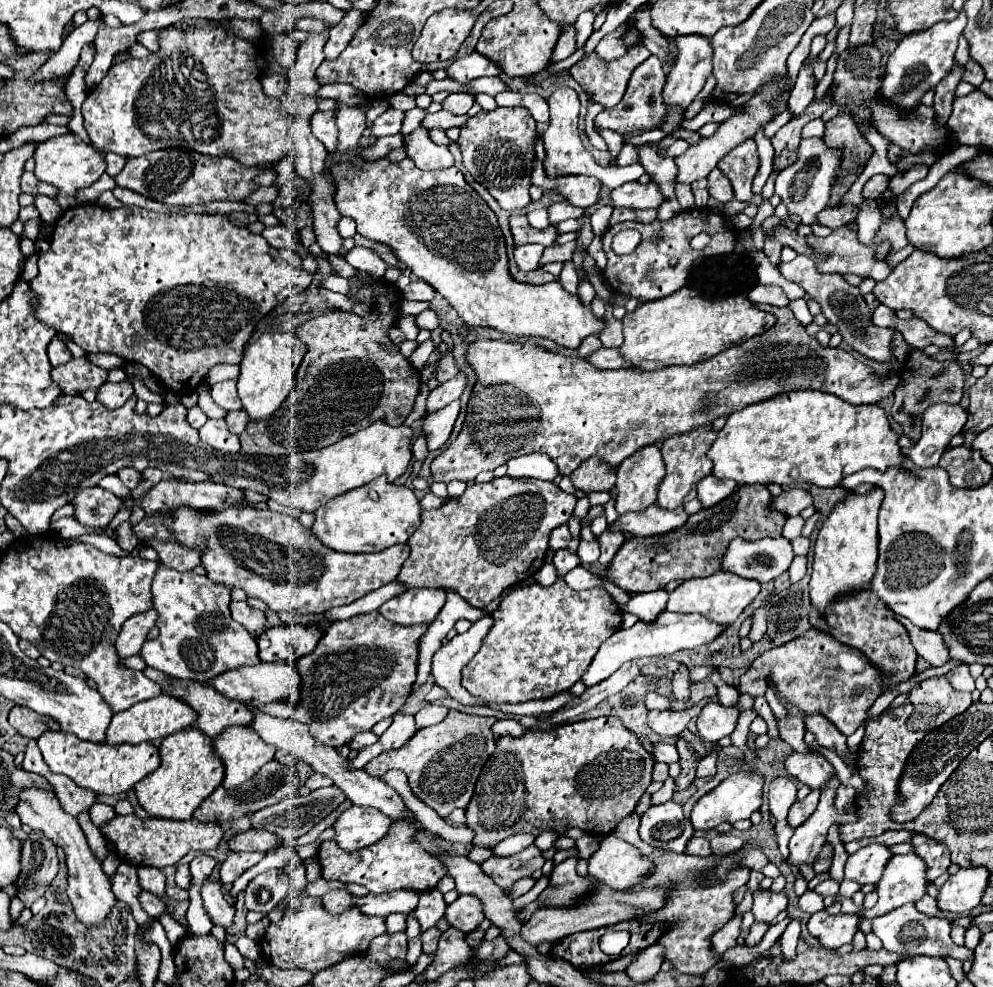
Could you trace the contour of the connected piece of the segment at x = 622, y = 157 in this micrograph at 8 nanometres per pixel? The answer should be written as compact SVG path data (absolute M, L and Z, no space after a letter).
M625 144L619 156L617 157L618 166L628 166L637 163L639 156L637 154L637 147L630 144Z

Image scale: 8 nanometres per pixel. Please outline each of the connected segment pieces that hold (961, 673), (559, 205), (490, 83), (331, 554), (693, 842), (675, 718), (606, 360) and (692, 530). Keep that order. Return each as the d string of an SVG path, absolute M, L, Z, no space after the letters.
M967 664L957 666L955 670L947 672L945 676L947 676L947 680L949 680L957 690L965 690L965 692L973 692L973 690L975 690L975 680L971 678Z
M561 200L549 208L549 220L551 220L551 224L557 224L557 222L563 222L569 218L581 218L583 212L585 212L583 208L569 204L569 200Z
M481 77L466 84L473 93L486 93L495 97L506 90L506 84L499 77Z
M243 504L243 508L231 508L227 512L211 512L201 514L191 508L179 508L169 516L151 516L133 526L133 532L143 542L145 536L157 536L157 540L181 540L187 546L203 546L203 566L207 576L229 588L241 588L247 596L261 598L275 612L289 614L321 614L329 608L351 604L357 598L365 596L371 590L377 590L397 578L403 562L409 556L407 544L397 544L385 548L383 552L373 554L345 554L327 548L315 534L311 538L309 530L295 522L293 518L271 512L271 510L255 510L251 504Z
M691 838L687 848L685 848L685 854L693 854L693 856L711 856L711 846L709 846L709 840L707 838Z
M710 698L702 699L697 705L687 708L687 710L667 710L667 712L659 712L659 710L651 710L649 712L649 726L661 734L661 736L669 736L669 738L677 738L681 736L681 732L687 728L689 720L693 716L698 716L703 706L711 702Z
M601 348L593 352L587 360L597 368L631 368L631 364L621 356L621 352L613 348Z
M761 484L741 486L733 496L717 504L713 510L703 508L701 512L693 514L689 518L689 524L685 524L685 528L679 528L677 532L669 532L665 536L625 540L625 544L619 548L619 552L613 556L611 564L599 578L613 582L615 586L631 594L639 594L665 588L667 582L677 578L687 580L687 578L709 576L719 570L721 552L725 544L729 544L729 540L733 540L735 536L741 536L745 540L781 536L787 518L781 512L771 510L769 500L771 494L765 486Z

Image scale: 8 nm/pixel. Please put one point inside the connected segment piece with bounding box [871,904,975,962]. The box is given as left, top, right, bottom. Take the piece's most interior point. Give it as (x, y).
(907, 931)

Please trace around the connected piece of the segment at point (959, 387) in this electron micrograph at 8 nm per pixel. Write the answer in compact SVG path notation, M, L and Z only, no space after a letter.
M915 350L911 354L911 360L907 360L901 366L901 384L895 390L895 402L891 408L891 414L895 418L895 422L901 424L903 434L907 438L911 438L913 442L917 442L921 438L921 422L923 422L923 412L929 404L959 404L961 394L963 394L963 370L955 360L945 360L945 362L937 362L933 358L929 358L927 354L923 354L921 350Z

